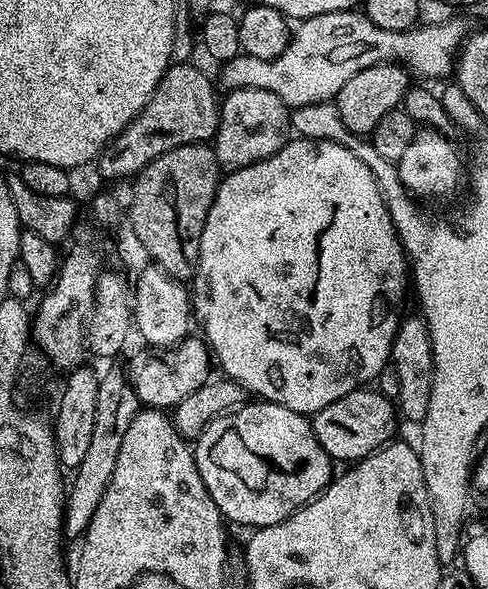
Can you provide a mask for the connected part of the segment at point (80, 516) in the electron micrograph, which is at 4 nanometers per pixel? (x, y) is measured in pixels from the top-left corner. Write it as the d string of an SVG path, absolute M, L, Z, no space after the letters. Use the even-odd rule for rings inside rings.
M120 370L103 372L98 385L98 406L94 412L94 433L90 433L90 445L86 448L86 457L75 467L72 487L67 488L63 500L62 531L65 536L79 540L88 530L94 517L94 509L98 509L98 501L102 501L102 493L106 493L106 485L114 473L114 465L118 465L118 449L122 449L122 437L126 437L126 429L130 429L130 421L134 421L138 410L138 400L128 386L125 374Z

